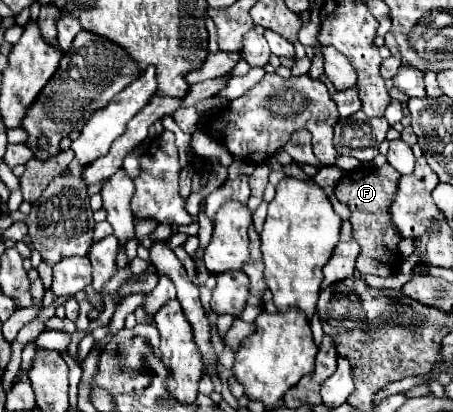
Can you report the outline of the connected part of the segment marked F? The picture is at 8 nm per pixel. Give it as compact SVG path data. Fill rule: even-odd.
M389 164L377 166L363 166L359 170L347 172L335 186L334 194L351 208L351 224L355 240L361 246L361 256L357 259L355 268L361 274L373 274L381 278L389 278L397 274L401 266L399 254L399 232L395 232L395 224L391 224L391 216L387 208L391 208L391 200L395 200L395 188L399 182L399 172L395 172Z

